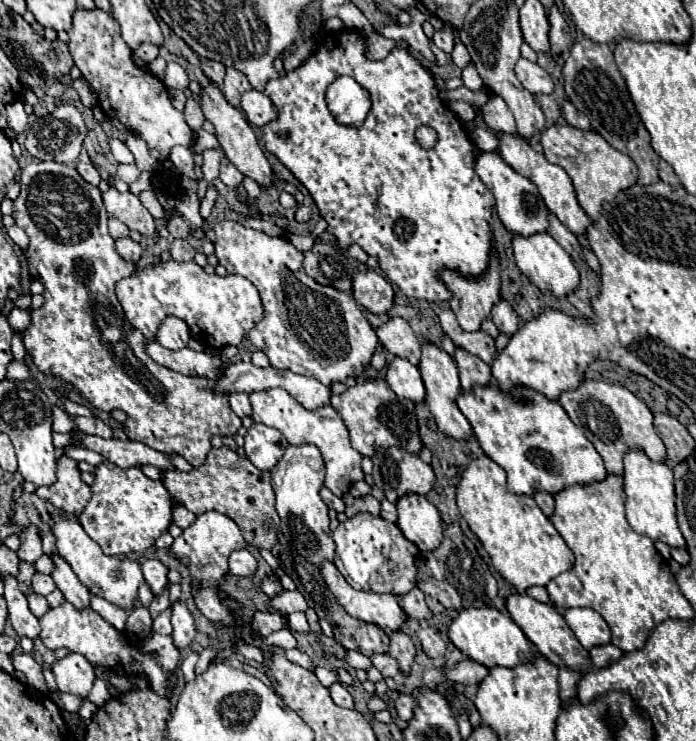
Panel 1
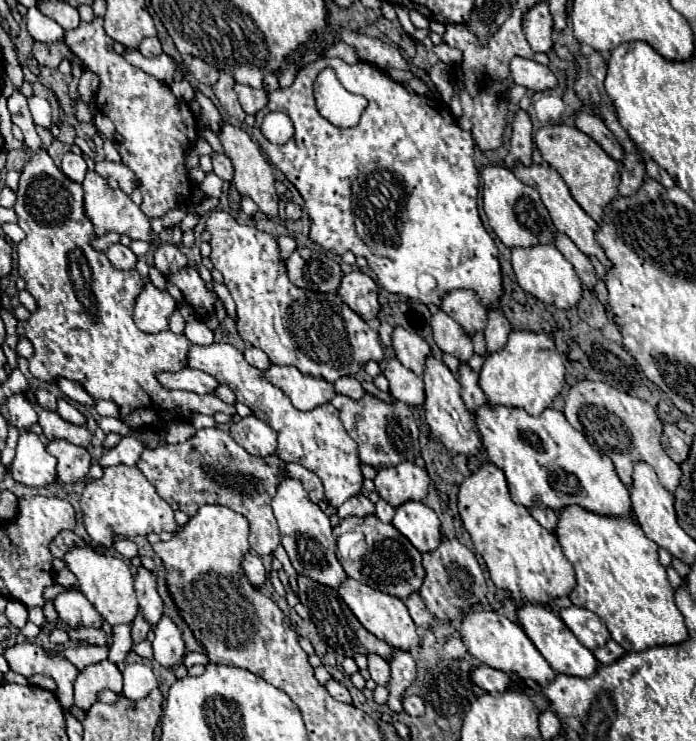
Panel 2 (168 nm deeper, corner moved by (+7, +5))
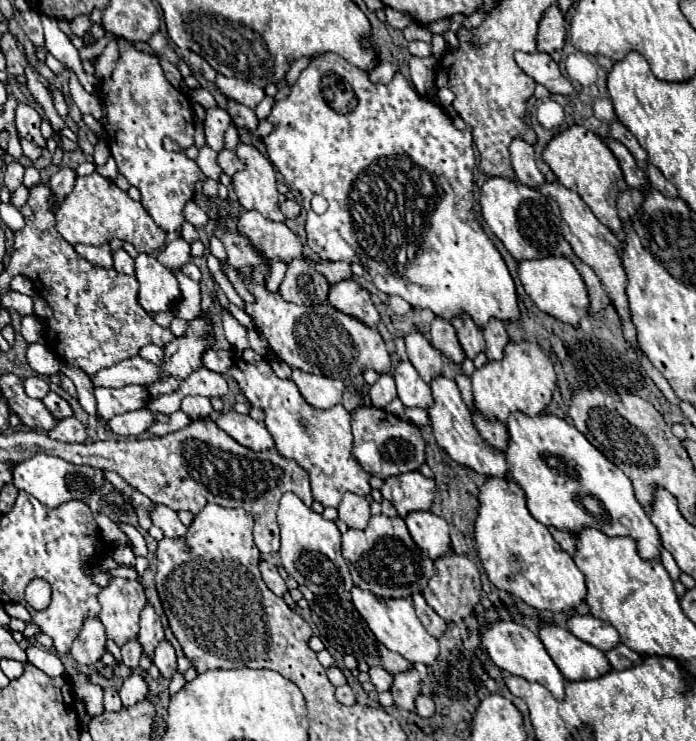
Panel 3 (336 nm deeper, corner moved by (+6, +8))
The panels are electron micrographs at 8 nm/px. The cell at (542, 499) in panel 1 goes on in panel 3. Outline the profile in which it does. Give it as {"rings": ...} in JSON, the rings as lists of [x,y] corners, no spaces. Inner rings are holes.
{"rings":[[[549,528],[549,532],[551,532],[551,536],[559,542],[559,546],[561,546],[565,552],[569,552],[569,554],[575,552],[575,536],[573,536],[571,532],[563,532],[563,530],[559,530],[559,528]]]}

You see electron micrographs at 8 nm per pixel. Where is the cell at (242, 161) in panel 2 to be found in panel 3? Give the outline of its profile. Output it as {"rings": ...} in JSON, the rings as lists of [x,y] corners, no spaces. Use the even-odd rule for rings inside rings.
{"rings":[[[243,140],[237,144],[235,154],[245,164],[245,168],[233,176],[233,186],[241,206],[247,210],[257,210],[273,222],[283,222],[285,216],[277,202],[279,192],[275,188],[277,178],[273,164],[255,146]]]}

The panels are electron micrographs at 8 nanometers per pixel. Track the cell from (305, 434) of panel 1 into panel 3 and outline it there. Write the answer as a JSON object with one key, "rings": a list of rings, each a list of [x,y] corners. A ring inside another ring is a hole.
{"rings":[[[207,348],[203,354],[203,366],[211,372],[223,374],[237,382],[239,390],[247,396],[251,406],[257,406],[265,414],[265,426],[271,432],[277,452],[285,458],[297,460],[311,478],[313,498],[323,506],[337,508],[345,492],[355,492],[359,496],[367,496],[371,492],[369,474],[363,466],[351,456],[353,436],[351,436],[351,416],[349,412],[337,404],[329,410],[313,408],[299,394],[295,382],[279,378],[271,366],[261,360],[259,364],[249,364],[235,350],[219,350]]]}

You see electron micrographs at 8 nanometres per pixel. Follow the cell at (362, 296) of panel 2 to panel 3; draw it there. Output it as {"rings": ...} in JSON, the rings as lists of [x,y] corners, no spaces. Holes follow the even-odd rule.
{"rings":[[[349,278],[331,286],[329,304],[337,310],[361,320],[367,326],[375,326],[379,322],[379,312],[371,302],[371,294],[357,280]]]}

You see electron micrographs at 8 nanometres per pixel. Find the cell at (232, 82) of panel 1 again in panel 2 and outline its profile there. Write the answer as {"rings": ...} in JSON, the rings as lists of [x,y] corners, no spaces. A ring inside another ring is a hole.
{"rings":[[[220,73],[220,79],[218,79],[218,83],[214,85],[214,95],[218,97],[220,105],[226,109],[226,113],[228,113],[230,117],[234,117],[236,121],[244,123],[246,113],[242,111],[242,107],[240,107],[240,103],[238,103],[238,97],[236,97],[236,93],[234,93],[232,87],[234,87],[232,75]]]}

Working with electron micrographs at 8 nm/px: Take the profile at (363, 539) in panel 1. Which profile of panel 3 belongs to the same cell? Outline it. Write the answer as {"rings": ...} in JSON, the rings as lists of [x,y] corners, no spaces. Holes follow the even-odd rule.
{"rings":[[[371,516],[365,530],[349,528],[343,534],[343,558],[349,564],[353,584],[381,598],[407,598],[421,592],[433,574],[433,560],[419,550],[409,536],[403,518]]]}

